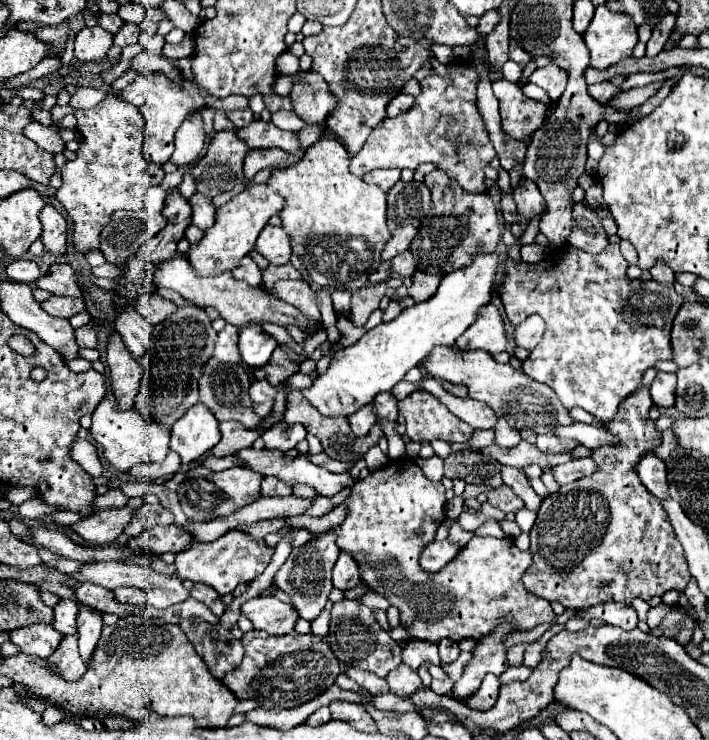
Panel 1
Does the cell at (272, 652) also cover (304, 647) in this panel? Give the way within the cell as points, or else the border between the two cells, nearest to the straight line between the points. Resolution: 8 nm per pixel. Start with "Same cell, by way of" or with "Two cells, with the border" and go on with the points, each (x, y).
Same cell, by way of (301, 647)

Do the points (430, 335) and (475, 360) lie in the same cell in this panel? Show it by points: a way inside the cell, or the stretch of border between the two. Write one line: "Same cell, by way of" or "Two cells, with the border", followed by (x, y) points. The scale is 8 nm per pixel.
Two cells, with the border (423, 363), (427, 358), (429, 358), (431, 354), (433, 354), (433, 350), (435, 349), (456, 347)

